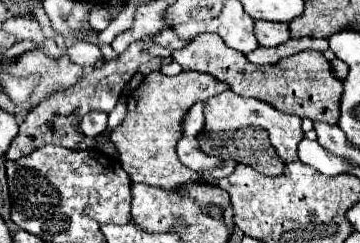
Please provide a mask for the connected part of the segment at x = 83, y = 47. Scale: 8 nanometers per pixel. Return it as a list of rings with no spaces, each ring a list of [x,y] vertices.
[[[75,41],[71,47],[67,47],[67,55],[69,55],[69,59],[73,59],[73,63],[85,65],[85,67],[103,59],[101,49],[87,41]]]

